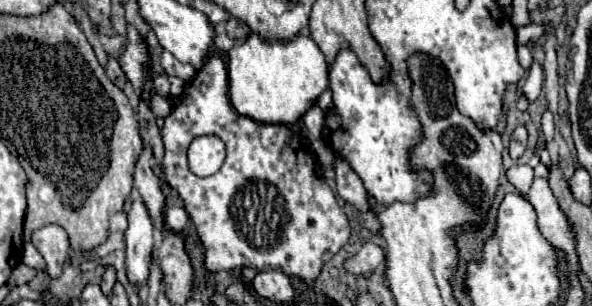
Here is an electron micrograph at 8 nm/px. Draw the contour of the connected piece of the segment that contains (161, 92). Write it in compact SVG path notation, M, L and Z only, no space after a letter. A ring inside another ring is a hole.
M160 74L154 78L154 90L158 96L164 96L168 98L170 96L170 84L168 84L168 76L166 74Z

